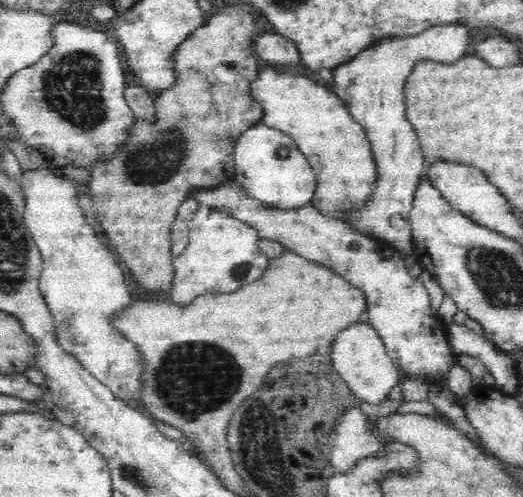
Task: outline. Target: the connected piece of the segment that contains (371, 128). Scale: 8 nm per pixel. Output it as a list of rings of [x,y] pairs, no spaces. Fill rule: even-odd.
[[[442,25],[406,37],[393,37],[373,44],[352,61],[333,69],[334,93],[350,112],[352,119],[364,129],[375,163],[372,191],[362,205],[344,209],[345,224],[354,232],[382,241],[396,250],[402,258],[415,250],[409,222],[414,193],[426,168],[421,143],[407,119],[404,85],[408,73],[421,60],[453,63],[462,58],[472,39],[472,33],[460,25]]]

